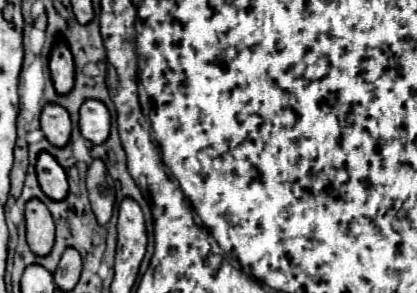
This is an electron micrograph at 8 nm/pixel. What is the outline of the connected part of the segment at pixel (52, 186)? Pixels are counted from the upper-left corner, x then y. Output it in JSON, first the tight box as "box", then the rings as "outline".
{"box":[36,151,68,199],"outline":[[[42,151],[38,155],[38,161],[36,161],[36,175],[38,175],[38,181],[40,181],[40,187],[42,191],[50,197],[50,199],[64,199],[66,193],[68,193],[68,181],[66,181],[66,173],[64,169],[58,165],[58,161]]]}

